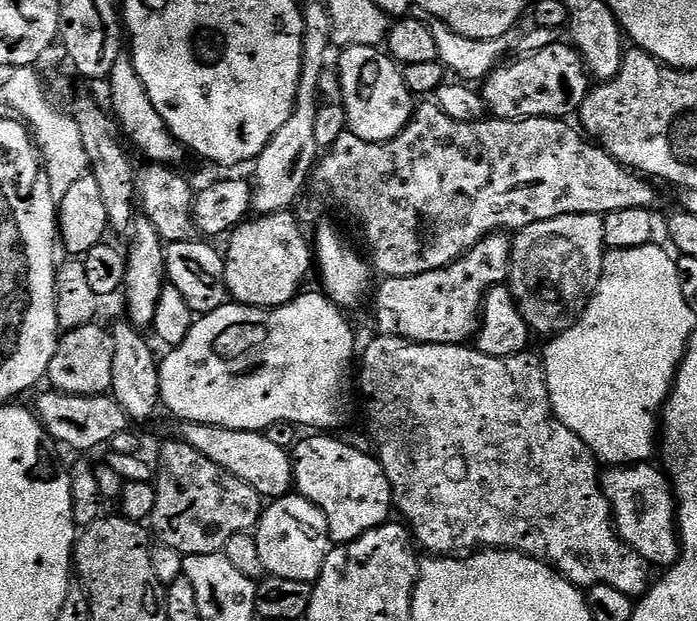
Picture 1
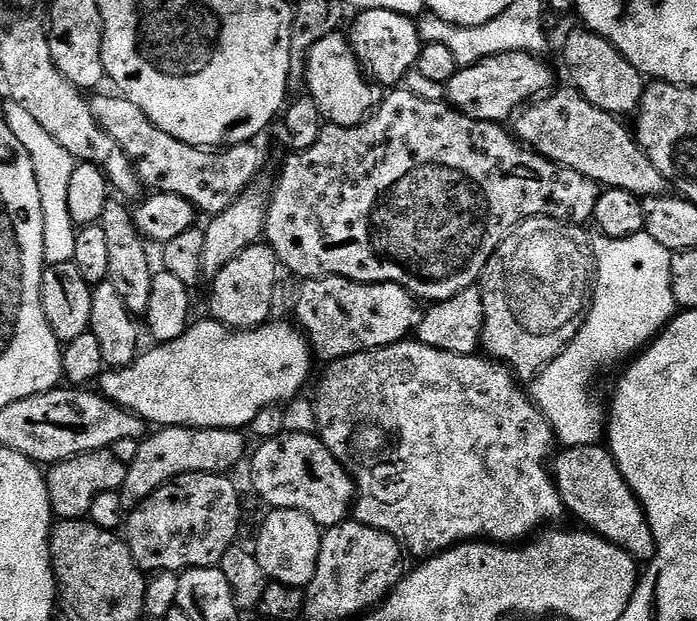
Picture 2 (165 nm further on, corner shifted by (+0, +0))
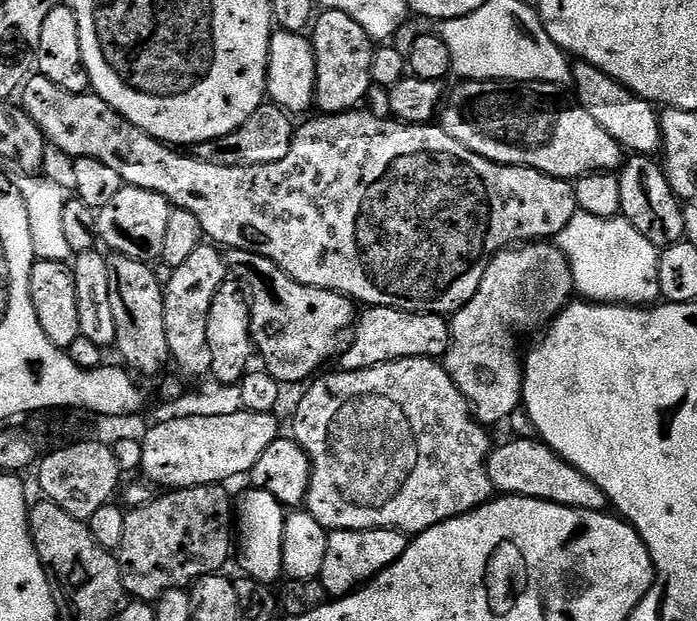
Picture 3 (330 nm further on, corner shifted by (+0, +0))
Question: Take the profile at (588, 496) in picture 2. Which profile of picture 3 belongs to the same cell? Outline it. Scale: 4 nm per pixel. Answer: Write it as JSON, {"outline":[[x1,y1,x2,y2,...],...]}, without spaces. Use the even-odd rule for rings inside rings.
{"outline":[[539,439,512,440,509,444,493,447,488,454,488,477,497,493,510,496,529,496,535,500,545,500,551,504,561,504,567,508,581,508,591,512,602,512,609,507,606,494,586,474,570,466,554,450,547,448]]}

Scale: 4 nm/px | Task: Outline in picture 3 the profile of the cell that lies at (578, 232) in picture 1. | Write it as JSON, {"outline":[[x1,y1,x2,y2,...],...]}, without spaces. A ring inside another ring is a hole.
{"outline":[[524,242,505,248,489,260,474,298,470,298,470,302,462,305,451,317,448,352,442,358,454,386,458,386,460,393,468,399,468,407,477,424,500,424,507,416,514,415,516,408,518,412,524,394,524,369,521,353,516,353,516,332,532,332,551,324,560,311,568,307,573,296,572,271,555,243]]}

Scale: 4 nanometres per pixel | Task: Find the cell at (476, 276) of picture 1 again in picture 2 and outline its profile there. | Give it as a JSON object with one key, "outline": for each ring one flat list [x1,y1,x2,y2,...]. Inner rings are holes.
{"outline":[[322,276,303,281,296,296,295,323,310,337,314,352,324,362,341,360,350,354,369,352,407,341,418,323,418,301,412,293,397,284,363,284,341,276]]}

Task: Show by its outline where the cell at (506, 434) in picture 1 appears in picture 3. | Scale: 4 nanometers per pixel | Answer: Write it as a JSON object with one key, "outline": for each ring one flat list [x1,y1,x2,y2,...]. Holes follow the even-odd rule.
{"outline":[[427,356,426,358,402,358,391,360,378,366,370,366,362,370,335,370,329,376,320,374,303,389,304,397,296,408,296,417,292,420,292,432,296,443,304,448,308,454,308,461,312,463,312,477,308,483,306,497,306,511,316,521,329,530,370,530,371,528,394,528,405,534,419,534,428,528,438,526,450,518,458,518,475,508,481,508,493,499,494,489,488,477,488,454,492,451,493,441,488,441,489,429,485,425,477,424,468,399,454,386,448,376,443,363,439,359]]}

